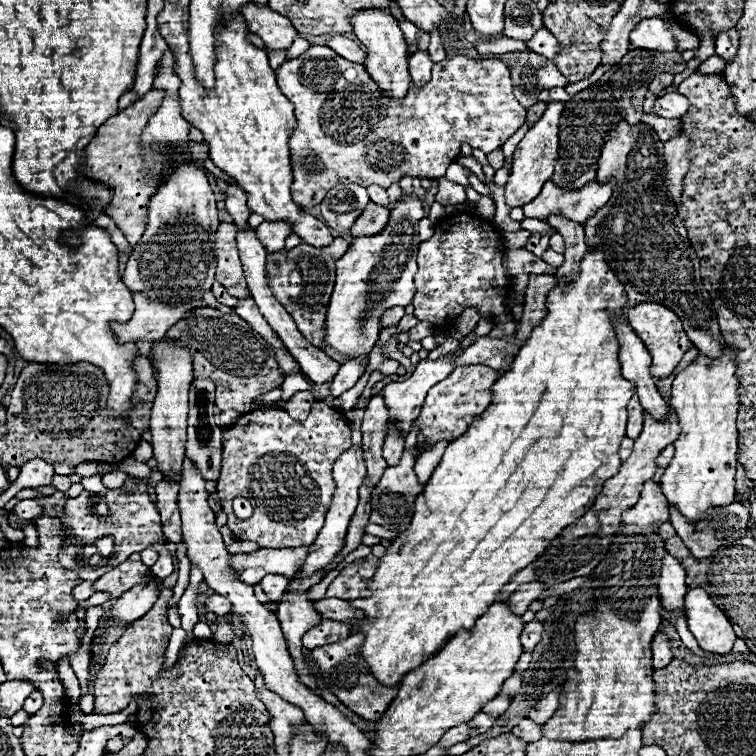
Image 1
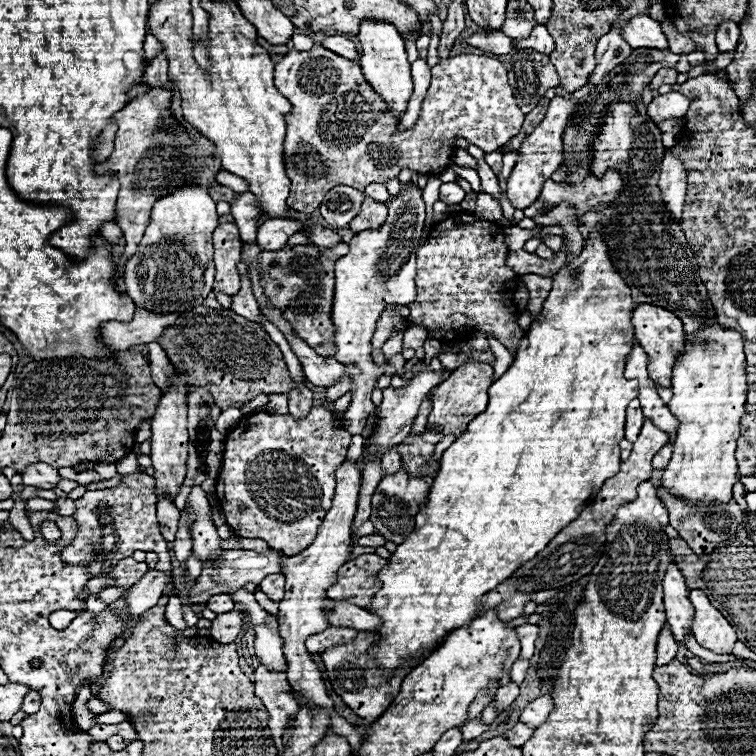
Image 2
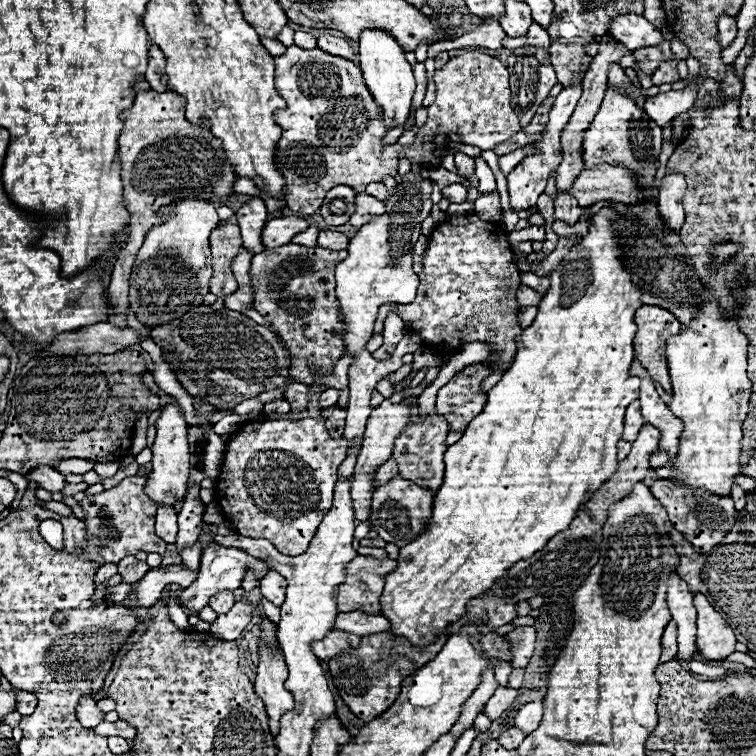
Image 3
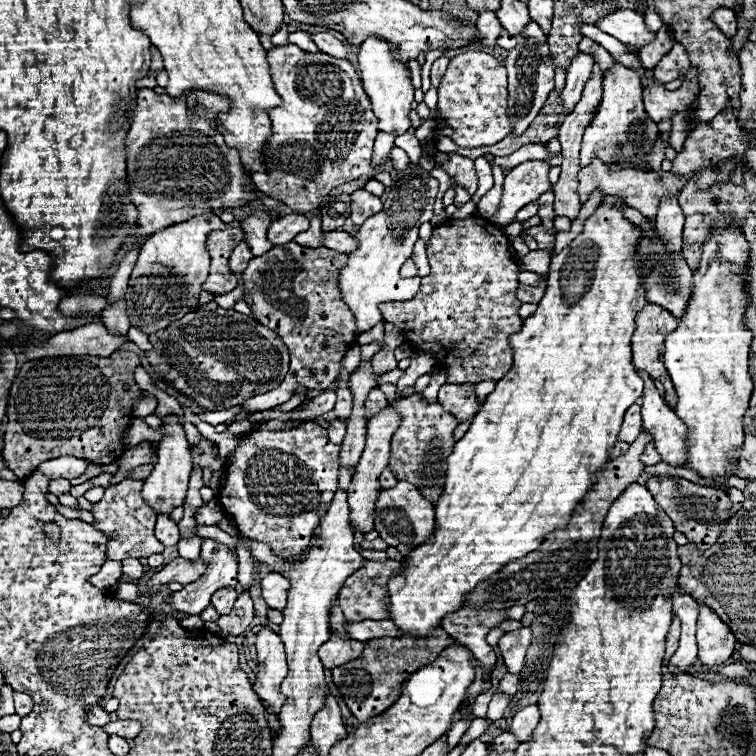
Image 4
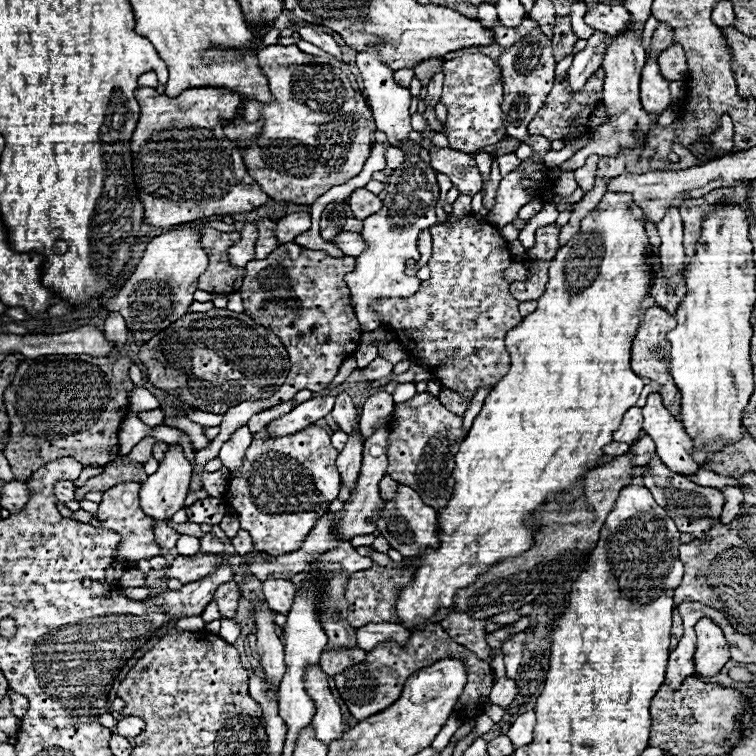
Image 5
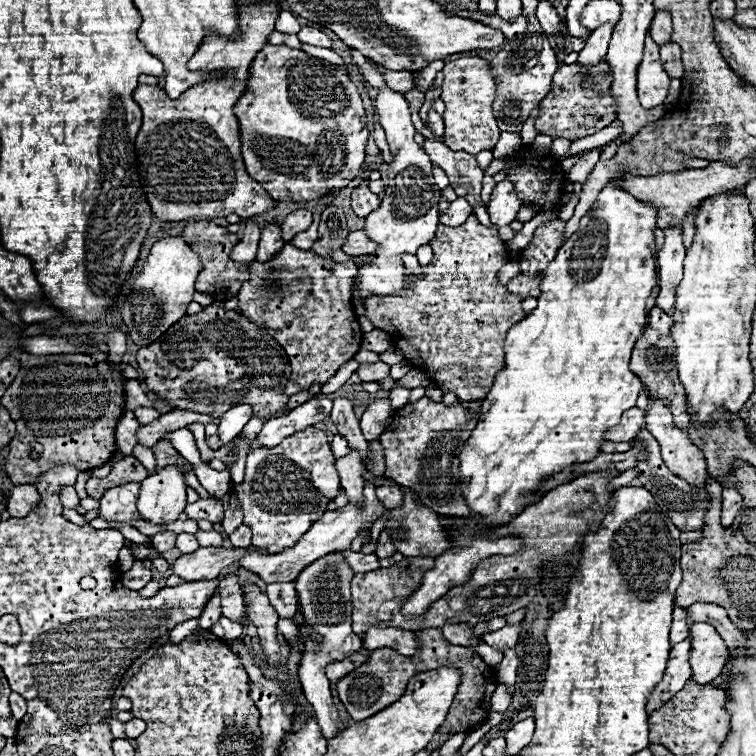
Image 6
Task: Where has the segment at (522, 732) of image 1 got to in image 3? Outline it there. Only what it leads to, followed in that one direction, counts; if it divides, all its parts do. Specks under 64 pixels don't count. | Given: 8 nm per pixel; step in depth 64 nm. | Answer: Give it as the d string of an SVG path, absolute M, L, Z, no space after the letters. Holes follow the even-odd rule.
M508 728L508 730L502 732L502 736L498 738L498 742L500 742L506 750L516 750L522 740L524 740L524 734L522 734L522 730L518 730L518 728Z

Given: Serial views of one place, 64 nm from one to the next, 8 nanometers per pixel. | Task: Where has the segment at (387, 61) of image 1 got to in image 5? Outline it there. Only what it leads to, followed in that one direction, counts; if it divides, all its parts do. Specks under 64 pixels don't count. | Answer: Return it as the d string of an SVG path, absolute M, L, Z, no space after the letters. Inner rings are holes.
M378 50L376 52L360 52L356 56L356 66L360 68L360 74L364 78L364 88L366 88L378 130L386 132L390 146L400 146L404 142L412 142L408 136L412 132L412 126L410 126L410 100L412 100L410 90L406 90L394 82L394 78L392 78L394 70L386 68L386 64L378 60Z

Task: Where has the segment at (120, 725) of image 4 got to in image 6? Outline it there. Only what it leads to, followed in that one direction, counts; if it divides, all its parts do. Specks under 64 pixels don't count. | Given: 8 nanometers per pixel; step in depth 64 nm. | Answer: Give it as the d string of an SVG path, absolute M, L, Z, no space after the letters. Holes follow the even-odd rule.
M134 718L134 720L126 722L126 724L124 724L124 728L126 728L126 736L128 736L128 738L138 738L138 736L146 730L146 724L144 724L142 720Z

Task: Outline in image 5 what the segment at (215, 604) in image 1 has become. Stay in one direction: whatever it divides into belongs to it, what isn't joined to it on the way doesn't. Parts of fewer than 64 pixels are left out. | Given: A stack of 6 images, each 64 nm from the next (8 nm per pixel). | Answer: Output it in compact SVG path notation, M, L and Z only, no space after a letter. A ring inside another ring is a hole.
M230 580L226 584L220 584L218 590L216 590L216 594L214 594L214 600L218 602L220 614L224 618L234 618L236 616L236 610L238 610L238 602L240 602L238 582L236 580Z

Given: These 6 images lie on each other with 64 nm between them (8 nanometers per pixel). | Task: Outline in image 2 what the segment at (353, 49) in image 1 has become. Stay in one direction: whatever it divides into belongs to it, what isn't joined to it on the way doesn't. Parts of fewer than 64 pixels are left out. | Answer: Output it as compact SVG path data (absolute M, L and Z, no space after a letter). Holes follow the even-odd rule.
M326 36L322 40L322 46L328 48L330 52L334 52L334 54L346 58L346 60L358 60L360 58L356 44L350 42L348 38L344 38L344 36Z

